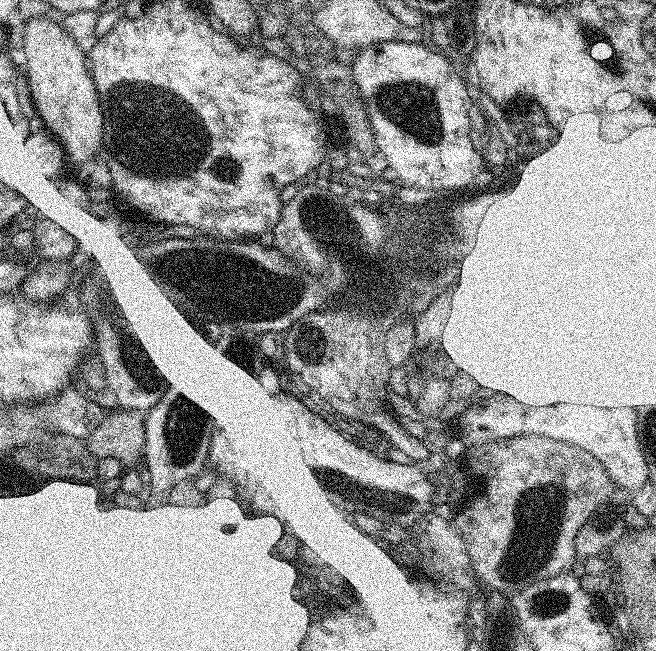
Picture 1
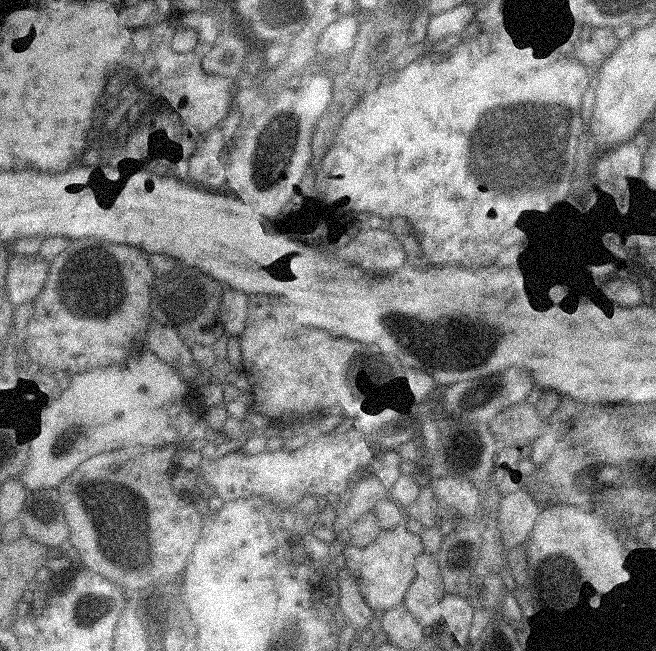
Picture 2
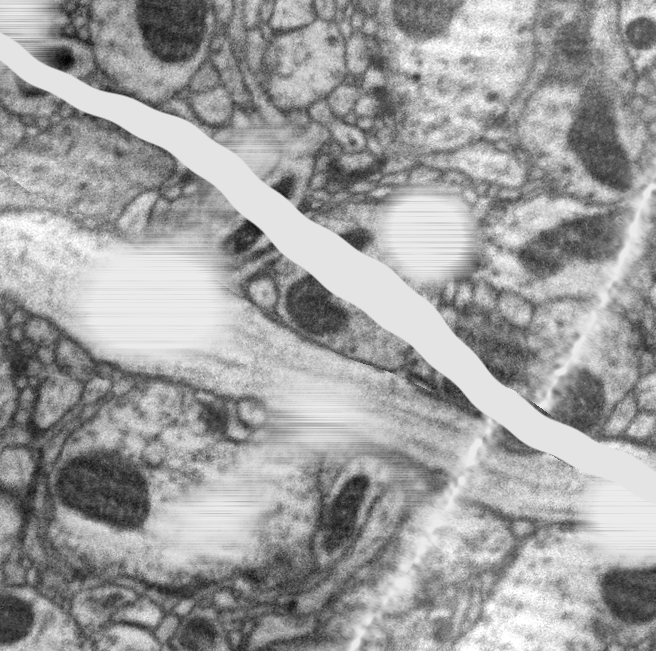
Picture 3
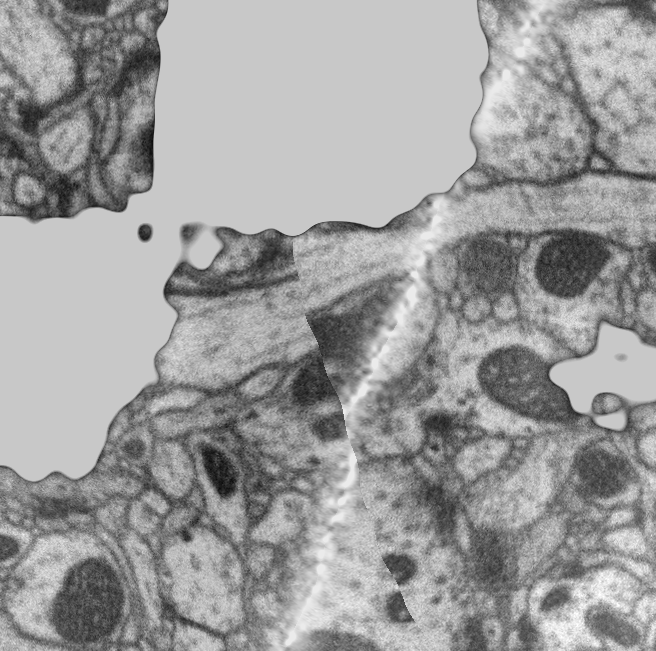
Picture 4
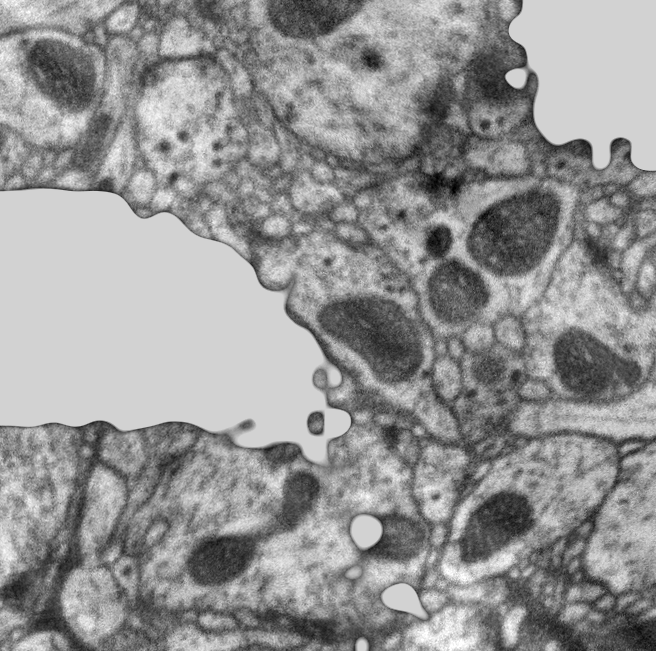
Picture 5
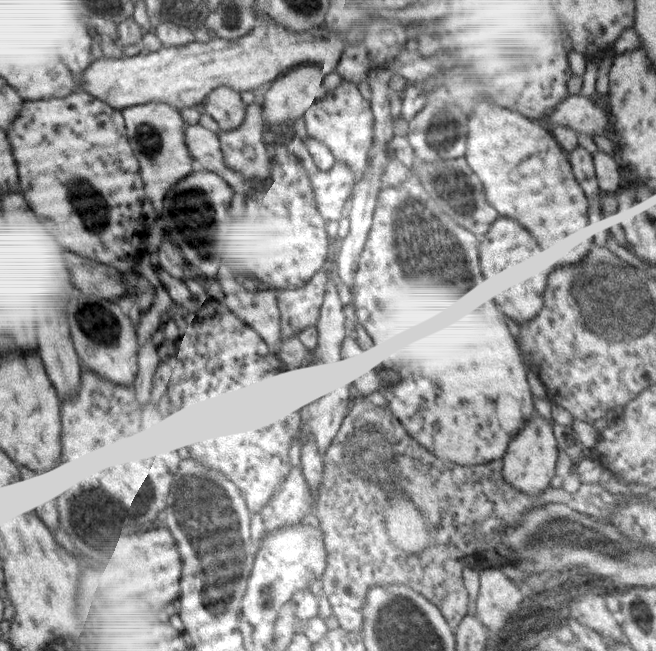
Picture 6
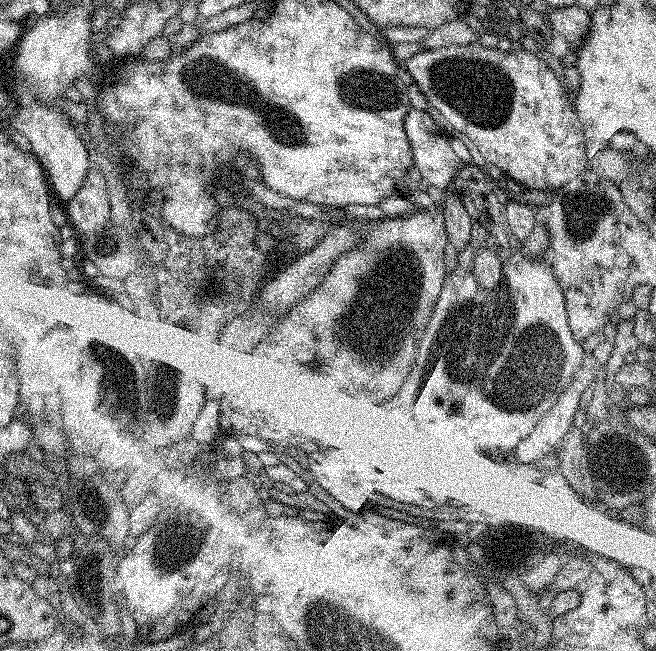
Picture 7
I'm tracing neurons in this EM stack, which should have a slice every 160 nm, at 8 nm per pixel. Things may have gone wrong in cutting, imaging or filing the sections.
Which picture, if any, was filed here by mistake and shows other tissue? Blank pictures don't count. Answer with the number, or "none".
6

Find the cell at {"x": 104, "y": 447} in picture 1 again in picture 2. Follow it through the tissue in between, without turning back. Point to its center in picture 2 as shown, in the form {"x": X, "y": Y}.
{"x": 519, "y": 425}

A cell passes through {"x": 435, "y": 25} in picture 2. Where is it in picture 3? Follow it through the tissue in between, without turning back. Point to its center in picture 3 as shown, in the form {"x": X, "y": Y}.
{"x": 146, "y": 612}

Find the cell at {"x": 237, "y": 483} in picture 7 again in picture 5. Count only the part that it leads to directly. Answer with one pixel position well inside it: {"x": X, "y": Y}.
{"x": 264, "y": 149}

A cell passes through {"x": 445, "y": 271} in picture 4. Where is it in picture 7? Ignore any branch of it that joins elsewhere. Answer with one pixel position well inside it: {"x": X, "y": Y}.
{"x": 458, "y": 225}

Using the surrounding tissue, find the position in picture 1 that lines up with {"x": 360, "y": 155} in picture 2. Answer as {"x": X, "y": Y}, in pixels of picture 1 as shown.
{"x": 327, "y": 126}

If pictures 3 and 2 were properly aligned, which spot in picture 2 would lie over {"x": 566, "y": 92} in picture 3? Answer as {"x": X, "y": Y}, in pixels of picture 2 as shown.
{"x": 146, "y": 550}

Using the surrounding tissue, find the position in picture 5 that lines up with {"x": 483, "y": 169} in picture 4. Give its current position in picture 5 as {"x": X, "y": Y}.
{"x": 490, "y": 459}

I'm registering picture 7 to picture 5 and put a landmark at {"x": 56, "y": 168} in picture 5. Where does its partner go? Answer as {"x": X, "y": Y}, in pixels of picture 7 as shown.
{"x": 58, "y": 583}

